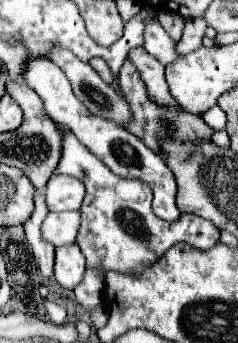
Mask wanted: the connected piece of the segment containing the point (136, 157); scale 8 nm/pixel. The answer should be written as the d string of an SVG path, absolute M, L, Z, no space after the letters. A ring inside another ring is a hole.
M29 56L29 60L25 62L25 70L21 74L21 80L39 94L39 98L45 104L47 114L51 118L67 124L71 128L71 132L77 136L77 140L83 146L87 146L113 174L117 174L117 176L135 176L141 182L147 182L151 186L151 190L153 190L153 198L155 198L153 206L155 206L159 218L169 220L169 222L179 218L179 208L175 206L177 184L175 184L173 172L163 162L163 158L159 154L155 154L153 150L149 150L147 146L143 146L143 142L139 138L135 138L133 134L125 132L121 126L115 126L115 122L91 114L87 110L87 106L83 106L83 102L79 102L75 98L75 94L71 92L71 84L67 82L63 70L59 70L47 58Z

